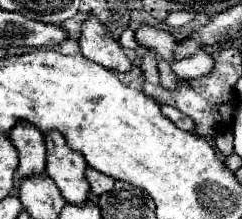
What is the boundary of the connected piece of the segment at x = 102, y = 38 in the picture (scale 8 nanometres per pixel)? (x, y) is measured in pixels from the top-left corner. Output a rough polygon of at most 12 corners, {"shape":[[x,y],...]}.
{"shape":[[95,17],[83,23],[83,57],[119,73],[133,67]]}

